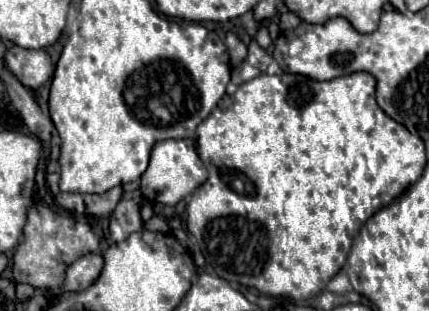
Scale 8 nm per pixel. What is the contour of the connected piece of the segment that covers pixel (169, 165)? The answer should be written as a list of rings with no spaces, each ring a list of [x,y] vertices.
[[[167,139],[161,143],[155,143],[149,159],[147,171],[141,175],[141,193],[151,203],[163,203],[163,205],[177,205],[183,197],[187,197],[193,189],[197,189],[207,179],[207,169],[203,167],[197,151],[195,141],[189,139]]]

